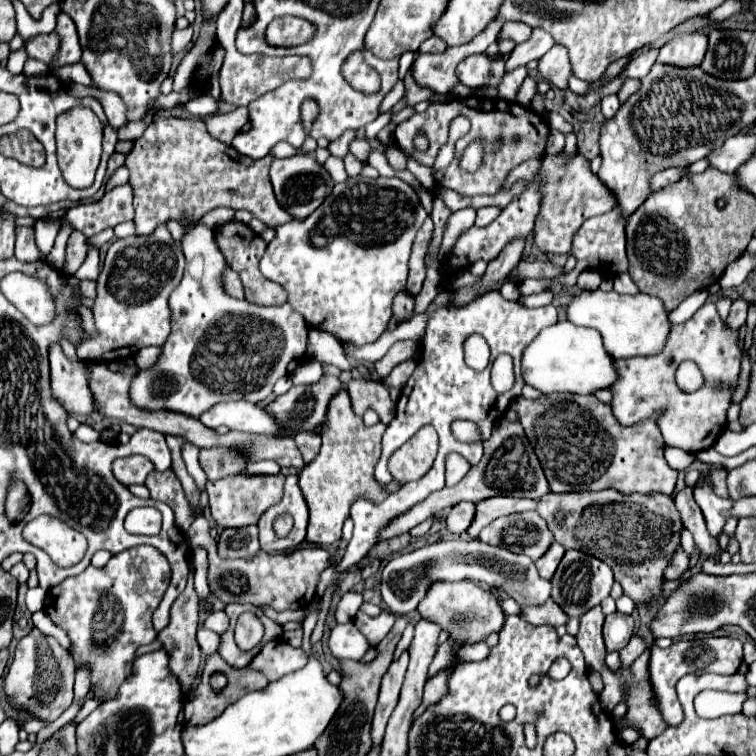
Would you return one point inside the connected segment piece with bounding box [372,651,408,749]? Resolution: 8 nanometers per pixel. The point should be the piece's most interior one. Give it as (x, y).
(391, 682)

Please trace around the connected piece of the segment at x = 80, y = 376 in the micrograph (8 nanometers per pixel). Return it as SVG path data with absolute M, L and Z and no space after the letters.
M60 345L48 349L50 357L50 383L52 397L64 405L70 415L88 415L94 411L94 397L88 387L88 375L82 363L70 361Z

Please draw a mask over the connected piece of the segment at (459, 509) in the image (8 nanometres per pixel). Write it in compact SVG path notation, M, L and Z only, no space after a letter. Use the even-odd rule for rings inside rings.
M462 501L450 509L446 517L446 529L450 533L464 533L468 523L472 523L472 519L474 519L474 505Z

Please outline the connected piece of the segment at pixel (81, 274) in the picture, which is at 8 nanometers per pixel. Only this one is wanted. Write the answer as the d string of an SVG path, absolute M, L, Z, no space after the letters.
M90 247L84 265L74 273L74 277L76 277L78 281L82 281L82 279L92 279L92 281L96 281L98 275L100 275L100 255L98 255L98 249L96 249L96 247Z

